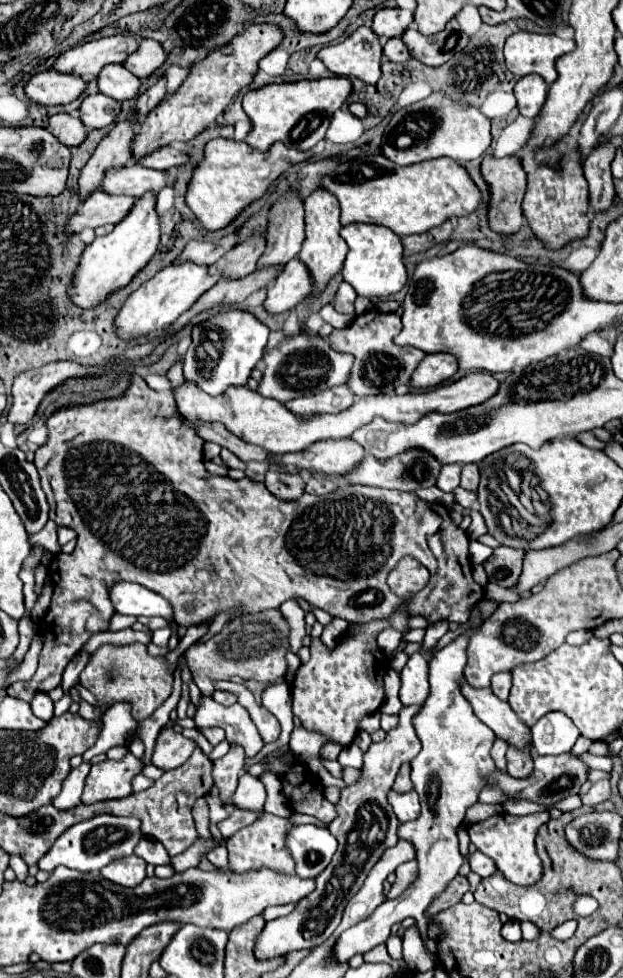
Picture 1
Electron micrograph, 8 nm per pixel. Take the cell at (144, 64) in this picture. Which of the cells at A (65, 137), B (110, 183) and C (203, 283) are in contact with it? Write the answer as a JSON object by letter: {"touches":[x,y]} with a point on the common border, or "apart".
{"A":"apart","B":"apart","C":"apart"}

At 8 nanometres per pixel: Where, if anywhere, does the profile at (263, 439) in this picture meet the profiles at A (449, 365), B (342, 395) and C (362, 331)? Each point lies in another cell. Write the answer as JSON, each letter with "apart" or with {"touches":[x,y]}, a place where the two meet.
{"A":{"touches":[433,387]},"B":{"touches":[317,414]},"C":{"touches":[375,394]}}

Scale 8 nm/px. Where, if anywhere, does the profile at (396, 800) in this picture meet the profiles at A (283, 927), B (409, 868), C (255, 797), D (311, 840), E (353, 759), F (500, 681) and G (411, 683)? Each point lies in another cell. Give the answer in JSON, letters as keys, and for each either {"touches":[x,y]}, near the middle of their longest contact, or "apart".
{"A":{"touches":[392,807]},"B":"apart","C":"apart","D":"apart","E":"apart","F":"apart","G":"apart"}

